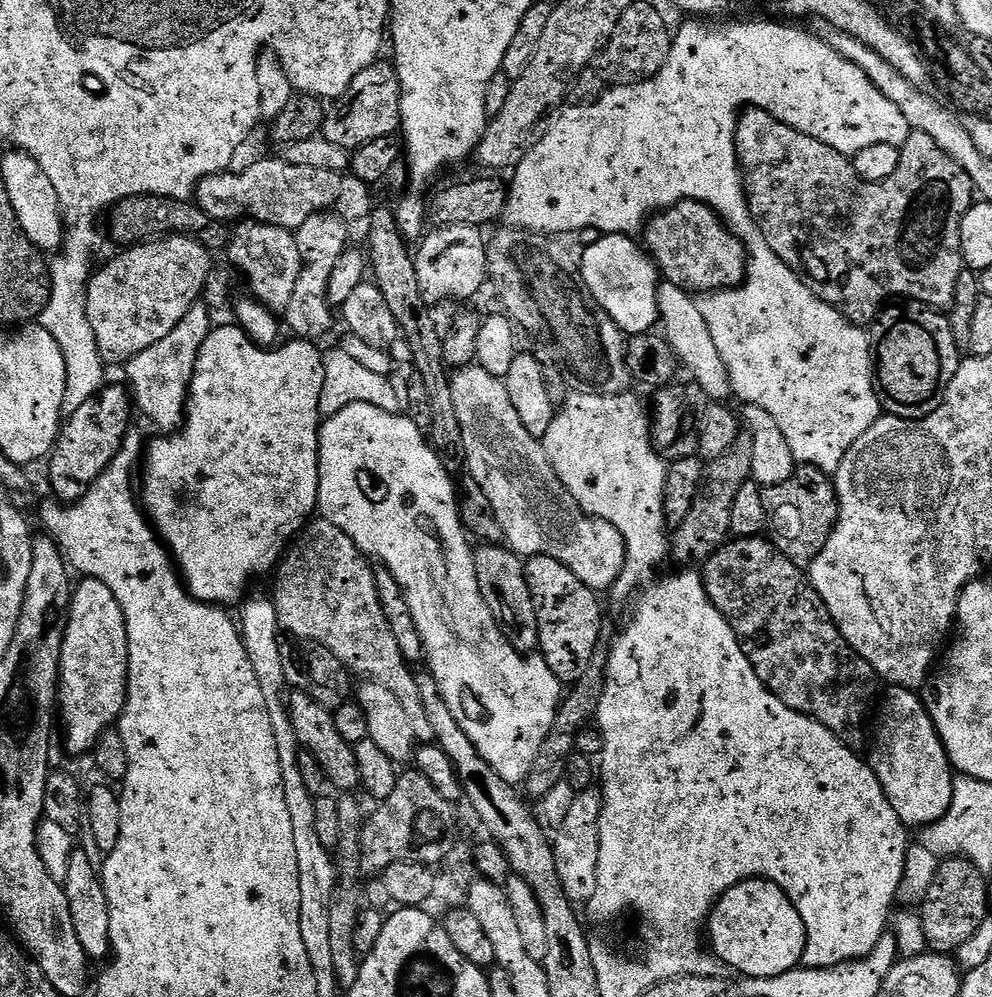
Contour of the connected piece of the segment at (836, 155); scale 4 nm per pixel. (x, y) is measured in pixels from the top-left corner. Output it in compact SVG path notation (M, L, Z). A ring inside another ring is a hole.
M746 108L736 117L736 157L740 163L740 177L744 179L744 192L748 196L750 214L770 250L798 274L798 278L813 294L822 298L830 306L837 310L857 326L868 326L880 315L882 309L889 303L891 296L904 296L905 301L917 304L927 304L928 307L937 310L948 310L955 301L955 286L958 284L959 275L966 271L962 252L962 220L963 216L971 210L974 203L974 189L970 178L951 158L937 148L936 143L926 134L915 130L909 131L906 142L900 148L900 161L898 170L890 174L882 182L866 182L858 178L851 159L844 156L838 150L826 146L818 138L810 138L810 134L802 134L774 118L766 110L761 108Z

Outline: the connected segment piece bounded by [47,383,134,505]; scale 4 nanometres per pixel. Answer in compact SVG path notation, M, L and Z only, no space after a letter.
M111 384L101 388L97 396L90 398L90 402L85 402L79 410L74 410L74 414L61 423L60 435L56 438L56 445L52 448L47 464L49 463L48 480L52 483L51 495L65 505L75 504L87 494L88 487L103 474L104 465L118 455L122 442L130 434L131 428L128 427L132 424L132 412L134 416L134 401L127 387L119 388L118 385Z

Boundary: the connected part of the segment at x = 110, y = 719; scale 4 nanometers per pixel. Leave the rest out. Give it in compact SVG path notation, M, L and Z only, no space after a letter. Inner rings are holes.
M87 578L81 579L79 582L81 584L75 585L72 594L72 605L68 608L68 625L64 628L64 641L60 651L60 684L62 687L58 692L58 716L59 719L64 719L64 740L68 743L69 750L76 756L82 755L83 752L91 753L95 749L103 733L109 731L119 721L120 715L124 713L126 698L128 697L128 631L126 630L126 618L122 606L118 606L118 598L114 598L110 586Z

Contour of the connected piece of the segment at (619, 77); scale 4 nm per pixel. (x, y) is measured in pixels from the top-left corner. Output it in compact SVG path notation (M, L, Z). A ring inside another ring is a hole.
M627 5L614 34L600 49L600 54L594 61L594 69L608 86L651 80L654 74L658 74L658 70L662 70L662 66L666 66L672 49L672 38L673 33L670 28L668 32L668 24L664 21L663 14L654 5Z

